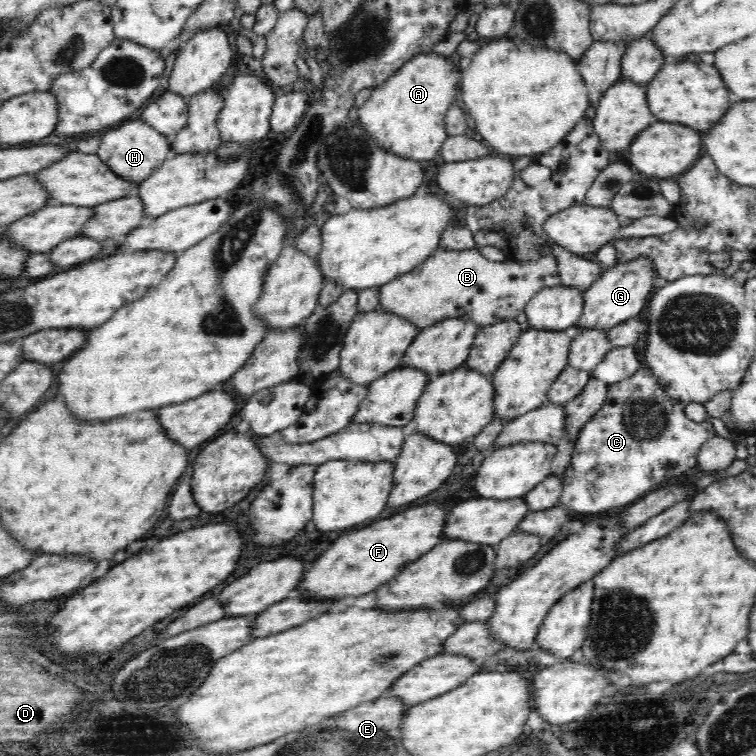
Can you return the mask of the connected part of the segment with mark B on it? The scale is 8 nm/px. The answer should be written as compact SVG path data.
M474 247L468 250L436 248L430 258L379 287L379 306L401 316L421 331L446 318L467 318L480 327L514 320L540 290L562 285L554 253L534 262L492 262Z

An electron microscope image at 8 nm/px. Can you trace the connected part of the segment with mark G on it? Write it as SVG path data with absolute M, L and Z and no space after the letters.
M646 257L628 263L616 263L612 267L602 267L598 280L583 292L583 311L571 333L594 328L609 331L629 318L645 312L648 299L655 290L654 279L658 277L653 267L652 261Z

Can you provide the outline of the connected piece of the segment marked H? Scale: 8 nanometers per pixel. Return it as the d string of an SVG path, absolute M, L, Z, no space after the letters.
M134 120L120 128L110 130L108 134L104 134L98 148L100 160L106 163L114 174L121 176L124 180L131 180L138 186L157 168L162 167L171 154L171 139L158 133L142 120Z

